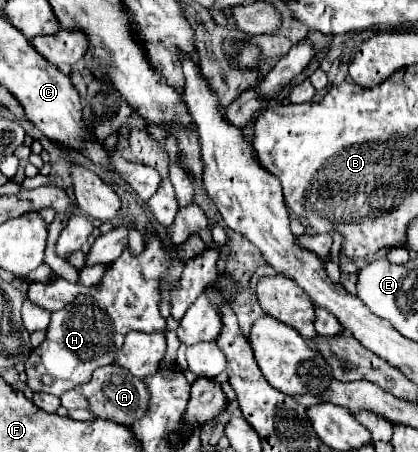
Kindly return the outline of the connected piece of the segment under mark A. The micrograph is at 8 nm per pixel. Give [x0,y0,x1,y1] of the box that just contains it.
[76,362,150,426]

